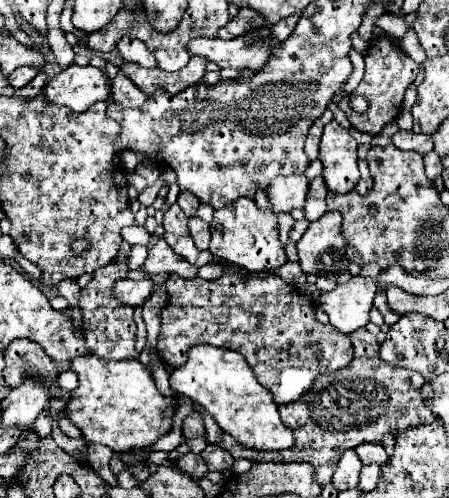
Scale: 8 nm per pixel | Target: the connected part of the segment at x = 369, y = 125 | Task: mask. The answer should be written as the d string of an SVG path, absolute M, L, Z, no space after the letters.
M388 36L382 38L374 38L372 40L372 52L368 52L368 56L364 56L366 60L366 74L364 80L358 84L358 88L352 92L352 96L362 96L368 100L368 110L366 112L354 112L350 106L352 96L344 96L338 106L346 112L352 128L360 130L360 132L368 132L368 134L378 134L388 122L396 120L400 108L402 108L402 100L404 100L404 92L406 88L416 80L420 66L406 56L398 44L394 44Z

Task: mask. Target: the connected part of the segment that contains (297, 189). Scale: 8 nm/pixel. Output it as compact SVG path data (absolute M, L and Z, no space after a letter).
M280 176L268 186L268 198L274 212L292 212L304 208L310 180L306 176Z

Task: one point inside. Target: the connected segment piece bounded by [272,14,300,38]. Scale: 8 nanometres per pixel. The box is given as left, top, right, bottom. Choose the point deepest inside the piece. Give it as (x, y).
(282, 29)

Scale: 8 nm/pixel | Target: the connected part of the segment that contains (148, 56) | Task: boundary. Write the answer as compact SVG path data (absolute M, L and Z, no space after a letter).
M124 36L118 46L116 46L118 54L126 60L126 62L136 62L140 66L146 66L146 68L152 68L156 66L156 58L152 56L152 52L148 52L146 44L136 40L136 38L130 38L130 36Z

